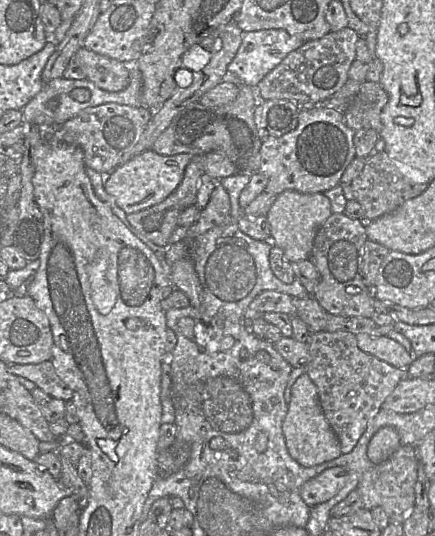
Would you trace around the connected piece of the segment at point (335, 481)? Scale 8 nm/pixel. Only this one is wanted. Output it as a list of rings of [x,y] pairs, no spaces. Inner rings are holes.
[[[344,466],[332,467],[306,482],[301,498],[310,507],[315,507],[333,498],[347,483],[349,470]]]

